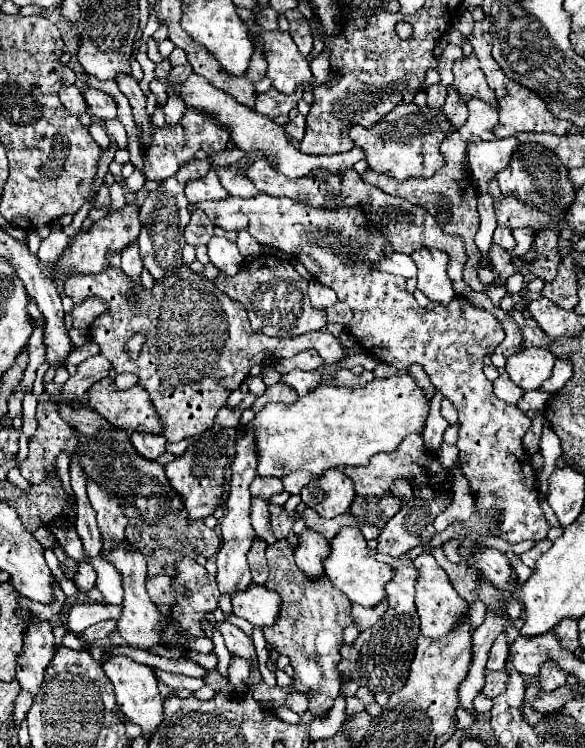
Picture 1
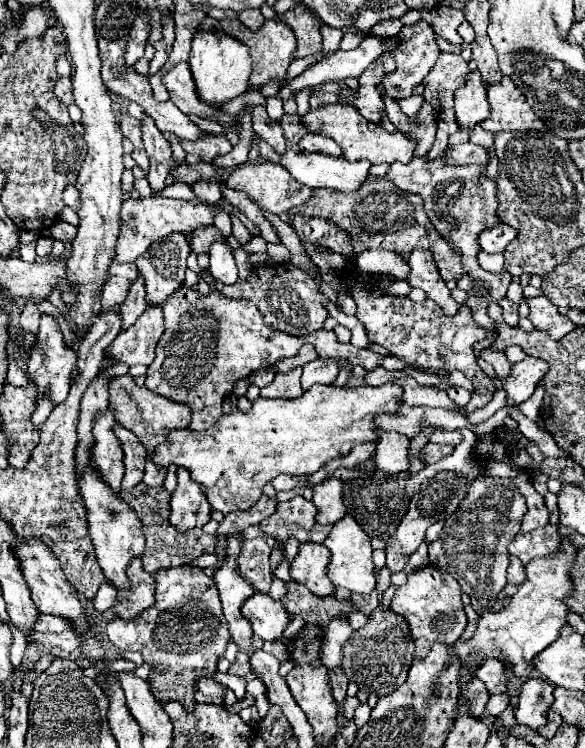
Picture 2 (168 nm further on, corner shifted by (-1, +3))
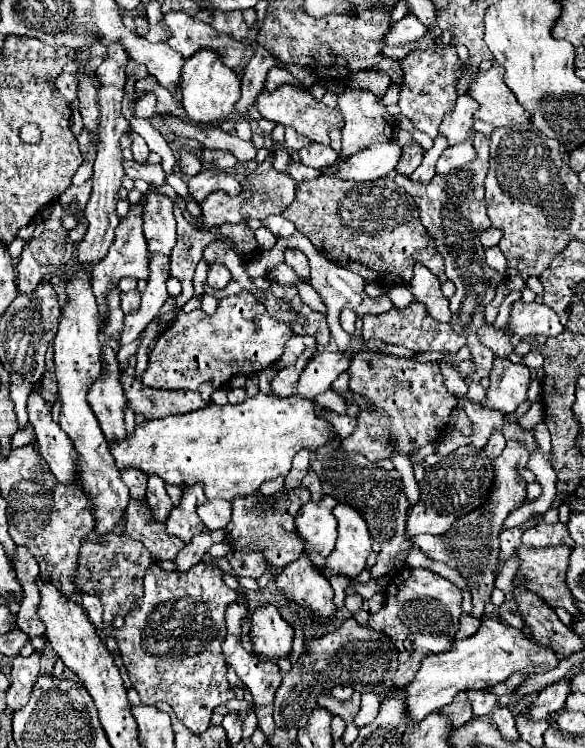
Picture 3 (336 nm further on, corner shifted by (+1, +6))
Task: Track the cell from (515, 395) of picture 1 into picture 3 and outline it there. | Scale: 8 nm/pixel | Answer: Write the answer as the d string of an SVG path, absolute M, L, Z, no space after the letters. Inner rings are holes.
M490 323L482 329L478 329L478 339L482 345L486 345L494 353L494 357L508 359L508 355L512 353L510 339L504 335L504 331L496 331Z

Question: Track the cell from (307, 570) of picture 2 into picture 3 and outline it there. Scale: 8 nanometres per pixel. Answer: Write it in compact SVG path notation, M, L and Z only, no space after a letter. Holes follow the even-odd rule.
M304 553L282 569L282 573L276 577L276 585L284 597L298 603L300 607L312 609L314 617L330 619L336 613L332 603L334 591L328 583L328 577L318 573Z

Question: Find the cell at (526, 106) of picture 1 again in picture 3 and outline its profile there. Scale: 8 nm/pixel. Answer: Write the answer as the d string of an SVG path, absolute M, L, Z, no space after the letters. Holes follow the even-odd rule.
M494 63L486 73L478 75L468 87L468 93L480 103L474 119L486 121L494 127L510 127L530 121L530 113L506 87L504 73L498 63Z

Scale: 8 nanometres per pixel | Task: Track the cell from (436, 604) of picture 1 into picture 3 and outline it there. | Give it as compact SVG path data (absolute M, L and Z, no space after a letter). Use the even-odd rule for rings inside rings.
M404 567L402 571L398 571L396 577L392 577L390 585L386 587L386 603L378 613L370 617L368 627L382 631L390 639L394 639L394 645L400 653L398 657L400 671L396 671L394 675L396 687L408 685L412 681L414 677L412 667L418 665L422 657L432 653L444 653L452 647L462 615L460 603L462 603L460 589L452 581L428 569Z

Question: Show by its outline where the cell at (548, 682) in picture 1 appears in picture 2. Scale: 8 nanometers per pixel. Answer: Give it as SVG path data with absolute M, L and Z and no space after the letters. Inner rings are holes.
M532 678L526 680L520 692L520 704L516 708L516 722L524 724L532 730L540 730L546 726L546 712L554 700L552 696L552 684L540 680L540 678Z

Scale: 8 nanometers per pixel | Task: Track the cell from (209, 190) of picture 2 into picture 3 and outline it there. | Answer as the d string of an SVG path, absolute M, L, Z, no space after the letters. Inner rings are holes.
M204 169L188 181L188 191L194 195L198 203L202 203L216 189L222 189L234 197L240 193L240 183L222 169Z

